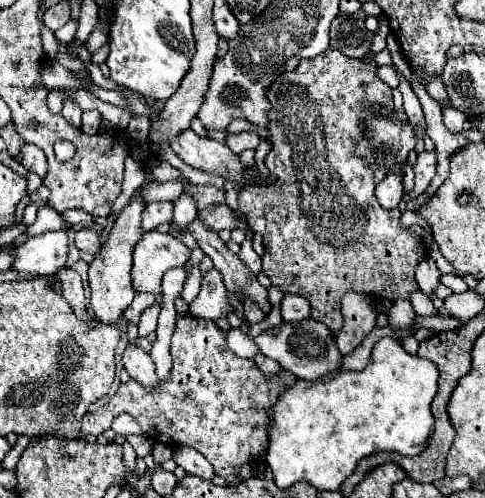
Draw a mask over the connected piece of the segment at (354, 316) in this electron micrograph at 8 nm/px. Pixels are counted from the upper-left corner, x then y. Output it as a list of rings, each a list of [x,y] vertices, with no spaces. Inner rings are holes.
[[[348,291],[342,297],[342,313],[346,321],[340,331],[332,331],[332,337],[340,347],[340,353],[348,355],[376,327],[376,309],[368,295]]]

